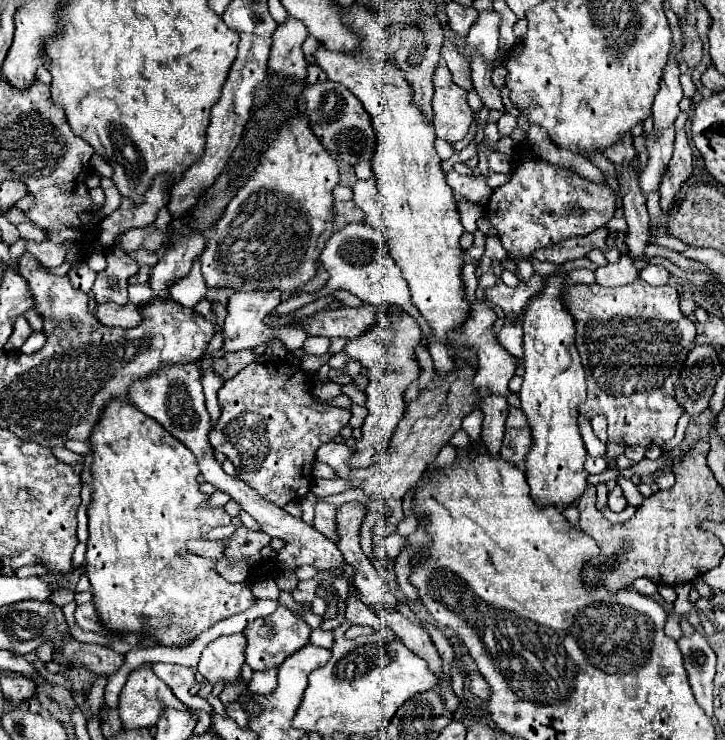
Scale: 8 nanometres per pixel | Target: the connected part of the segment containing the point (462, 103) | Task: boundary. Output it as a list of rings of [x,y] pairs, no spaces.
[[[445,66],[435,68],[433,76],[433,126],[437,138],[457,142],[467,134],[473,122],[473,110],[467,104],[467,92],[451,80],[451,72]]]

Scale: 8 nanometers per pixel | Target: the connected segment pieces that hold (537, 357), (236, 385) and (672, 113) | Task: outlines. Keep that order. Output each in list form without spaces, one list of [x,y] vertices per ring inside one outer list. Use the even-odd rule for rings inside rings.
[[[557,270],[545,276],[543,290],[529,300],[523,316],[523,350],[525,350],[525,376],[523,386],[519,390],[521,410],[525,412],[529,426],[533,430],[533,448],[525,460],[527,484],[531,486],[531,498],[539,506],[571,506],[575,504],[585,488],[587,488],[587,472],[583,468],[585,462],[585,446],[577,428],[577,406],[585,400],[585,370],[581,366],[579,352],[575,348],[575,320],[571,312],[563,304],[563,292],[567,288],[565,272]]]
[[[255,362],[239,370],[219,390],[219,406],[221,406],[221,416],[217,420],[217,426],[209,432],[213,450],[223,452],[233,462],[237,470],[237,478],[247,482],[267,502],[273,502],[277,506],[285,506],[287,502],[301,500],[309,492],[313,480],[311,466],[317,448],[337,438],[341,428],[345,428],[351,418],[351,410],[317,402],[315,396],[311,394],[307,372],[291,362],[281,362],[281,364]]]
[[[669,56],[669,62],[665,66],[665,74],[661,80],[661,88],[653,102],[653,130],[663,132],[665,128],[675,124],[675,118],[679,116],[679,100],[683,98],[681,84],[679,84],[679,64],[675,62],[675,56]]]

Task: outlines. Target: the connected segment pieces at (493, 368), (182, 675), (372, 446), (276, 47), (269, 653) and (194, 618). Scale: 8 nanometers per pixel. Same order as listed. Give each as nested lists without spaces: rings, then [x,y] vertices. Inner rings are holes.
[[[467,262],[463,266],[463,282],[467,284],[467,298],[471,300],[471,322],[463,324],[463,328],[459,332],[455,332],[455,336],[451,336],[451,346],[453,348],[459,348],[459,346],[467,346],[467,348],[473,348],[477,352],[477,358],[479,358],[479,370],[473,378],[473,388],[478,389],[479,386],[487,386],[491,388],[493,394],[499,394],[499,396],[511,396],[511,390],[509,390],[509,380],[511,376],[515,374],[515,368],[517,368],[517,360],[505,352],[501,348],[501,344],[497,342],[495,334],[493,334],[493,324],[497,320],[497,314],[493,312],[491,306],[487,304],[479,304],[477,298],[475,298],[475,290],[477,290],[477,264],[475,262]]]
[[[163,662],[149,664],[149,666],[155,672],[155,676],[159,676],[183,704],[187,704],[191,708],[203,708],[209,716],[214,714],[215,710],[209,704],[209,700],[203,700],[203,698],[191,694],[191,688],[197,684],[195,672],[191,668],[185,668],[179,664],[163,664]]]
[[[389,310],[383,320],[371,324],[371,328],[367,328],[367,332],[351,338],[349,344],[345,346],[345,352],[353,360],[367,366],[369,372],[371,372],[369,374],[371,382],[369,382],[369,388],[367,388],[369,416],[363,422],[363,436],[357,442],[355,454],[351,458],[353,468],[367,468],[367,466],[373,466],[381,460],[381,452],[379,452],[381,446],[389,444],[399,420],[405,414],[403,392],[419,376],[419,362],[415,358],[415,348],[421,344],[421,340],[423,340],[423,332],[421,332],[417,320],[409,312]],[[381,366],[387,368],[387,376],[385,376],[385,372],[379,374]]]
[[[287,18],[285,24],[277,26],[273,34],[273,48],[269,58],[269,72],[271,74],[287,74],[303,80],[307,74],[307,62],[303,56],[301,44],[309,36],[301,20]]]
[[[277,606],[277,610],[273,614],[249,622],[245,626],[243,634],[247,640],[245,662],[251,666],[253,672],[265,672],[269,668],[279,668],[285,658],[289,658],[291,654],[301,650],[309,640],[311,628],[301,618],[297,618],[291,610],[287,610],[285,606]]]
[[[111,404],[111,408],[107,408],[107,412],[103,414],[103,420],[99,420],[99,428],[95,428],[95,432],[91,434],[91,448],[93,448],[93,462],[91,462],[91,486],[93,486],[93,498],[91,504],[87,508],[87,516],[89,516],[89,542],[87,542],[87,554],[85,554],[85,570],[91,582],[91,592],[93,592],[93,604],[99,616],[99,622],[105,630],[117,634],[123,640],[133,640],[133,638],[149,638],[154,637],[160,645],[183,647],[191,644],[197,634],[209,630],[213,624],[217,624],[219,620],[225,620],[237,612],[245,612],[249,610],[257,598],[251,592],[251,584],[253,580],[245,580],[241,584],[229,584],[217,570],[215,564],[217,560],[213,558],[205,558],[205,556],[197,556],[191,554],[187,550],[187,542],[189,540],[203,540],[203,526],[215,528],[215,526],[229,526],[231,524],[231,516],[225,512],[223,506],[207,506],[205,502],[209,500],[207,494],[203,494],[199,490],[199,482],[197,482],[197,460],[195,454],[183,446],[177,438],[173,438],[165,428],[161,428],[161,424],[157,424],[155,420],[151,420],[149,416],[143,416],[143,412],[139,412],[133,404]]]

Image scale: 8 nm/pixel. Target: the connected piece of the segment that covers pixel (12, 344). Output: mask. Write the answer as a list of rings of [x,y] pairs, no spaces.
[[[19,316],[19,320],[15,320],[15,332],[11,334],[11,340],[7,340],[5,350],[7,352],[17,352],[31,334],[33,334],[33,328],[29,326],[27,318],[25,316]]]

